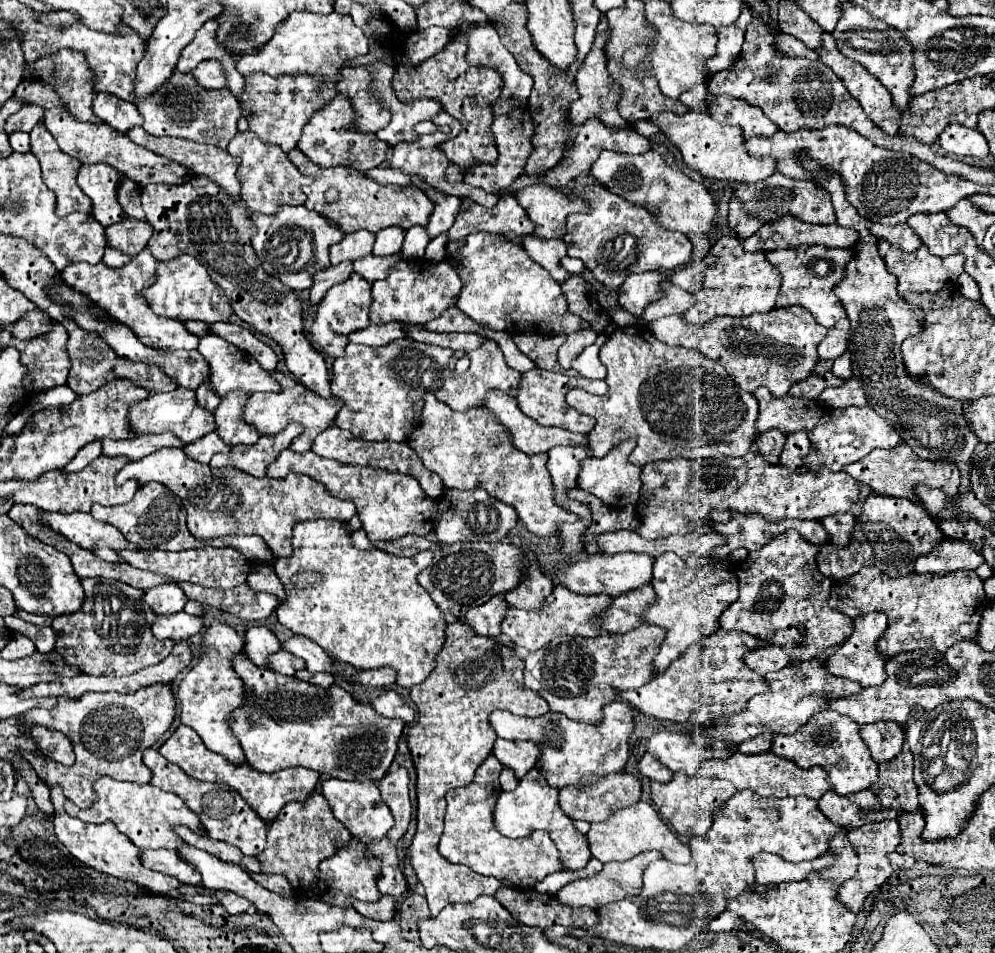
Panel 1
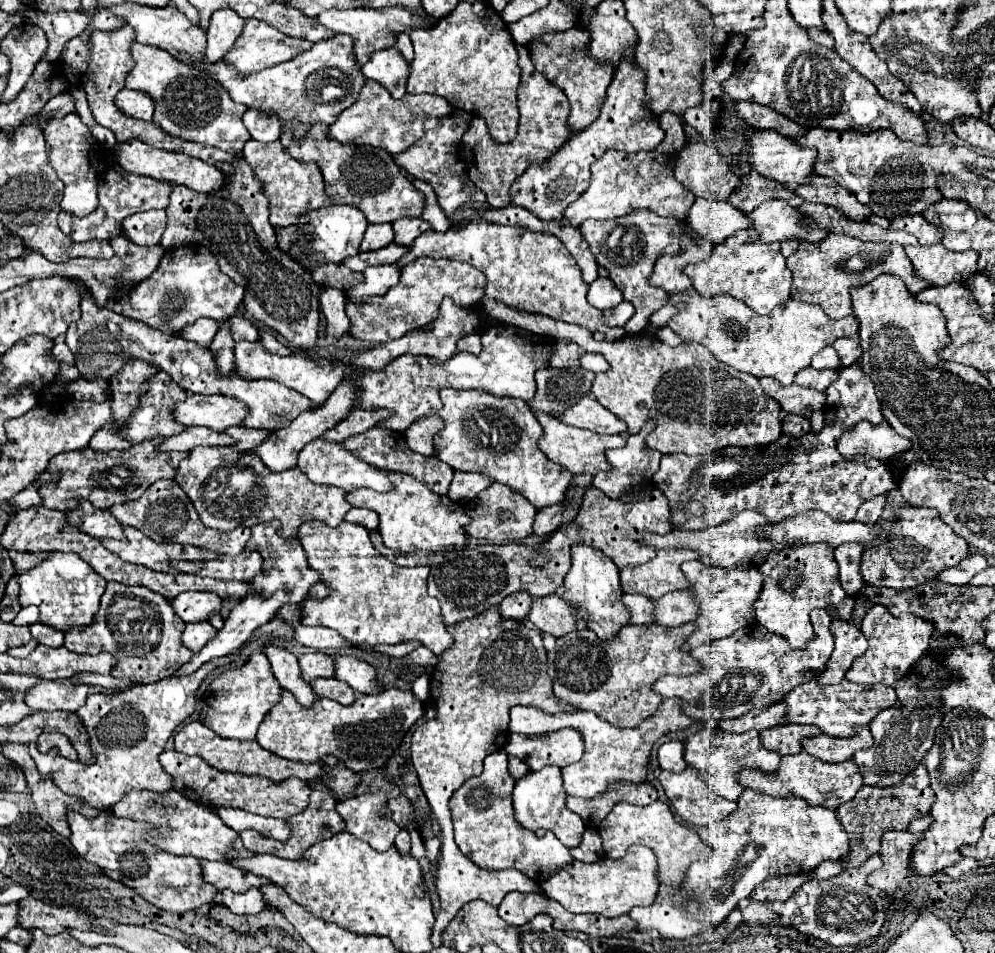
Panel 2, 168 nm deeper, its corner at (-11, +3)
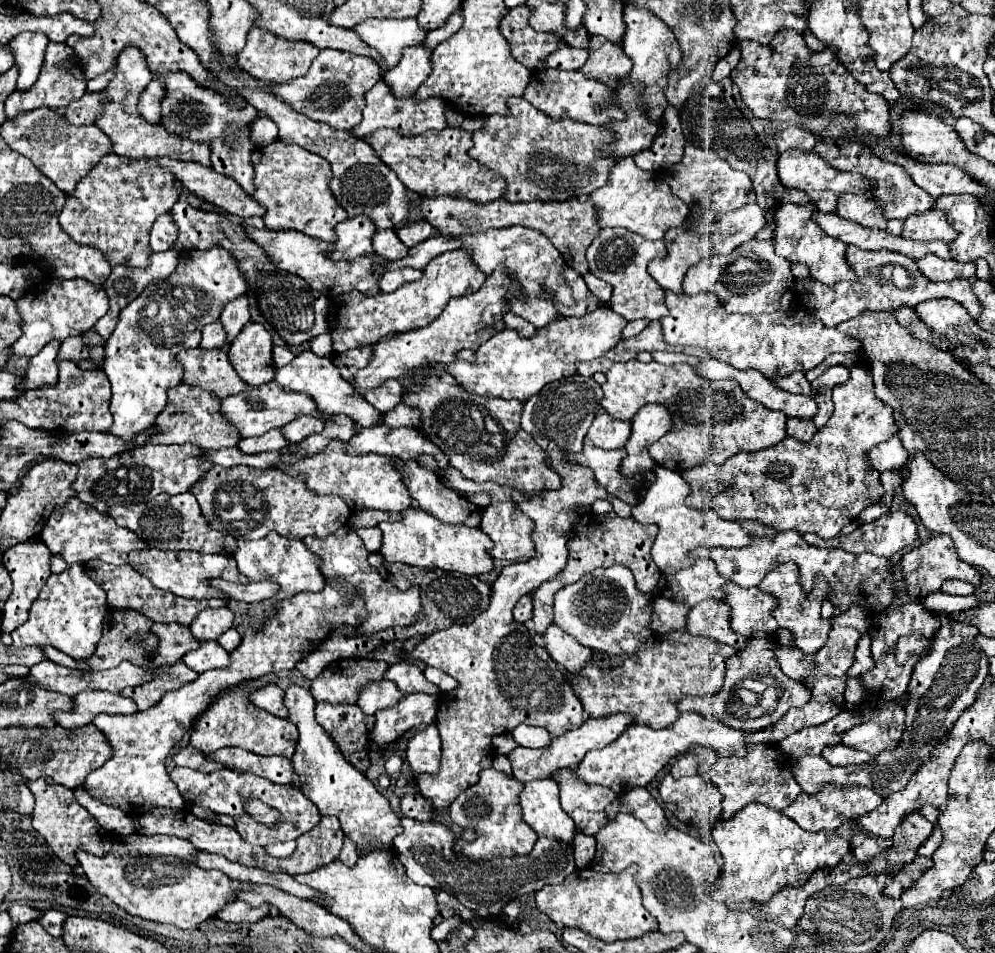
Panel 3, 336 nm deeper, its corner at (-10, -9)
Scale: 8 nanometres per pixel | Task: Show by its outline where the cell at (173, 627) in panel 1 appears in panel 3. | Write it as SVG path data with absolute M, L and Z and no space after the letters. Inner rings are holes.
M201 641L199 649L189 651L183 657L183 663L187 667L191 667L193 671L203 673L203 671L215 669L215 667L219 669L219 667L229 665L229 653L217 641Z

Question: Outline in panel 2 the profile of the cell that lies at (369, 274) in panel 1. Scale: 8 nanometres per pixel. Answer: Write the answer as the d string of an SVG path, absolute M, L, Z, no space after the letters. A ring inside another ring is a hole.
M472 219L470 223L460 227L452 225L448 231L442 233L422 233L410 247L410 253L404 255L398 265L404 267L418 257L446 257L478 267L488 279L484 295L502 301L510 307L524 309L530 313L542 313L566 323L576 323L590 329L592 333L602 331L606 335L606 341L622 339L626 335L622 327L606 327L602 311L594 309L588 303L588 283L582 281L574 257L570 257L568 249L554 235L534 233L516 225L508 227Z

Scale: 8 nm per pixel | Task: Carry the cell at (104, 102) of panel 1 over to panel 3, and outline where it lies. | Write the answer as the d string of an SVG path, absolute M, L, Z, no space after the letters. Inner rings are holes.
M153 79L139 97L137 111L151 125L157 125L161 119L161 109L159 109L161 97L165 97L165 89L161 89L161 83L157 79Z

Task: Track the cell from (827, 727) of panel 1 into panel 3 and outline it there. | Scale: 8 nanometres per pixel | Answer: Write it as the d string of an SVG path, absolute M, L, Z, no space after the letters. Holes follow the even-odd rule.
M831 745L821 751L821 755L831 763L831 765L859 765L859 763L869 763L873 759L869 753L849 749L845 745Z

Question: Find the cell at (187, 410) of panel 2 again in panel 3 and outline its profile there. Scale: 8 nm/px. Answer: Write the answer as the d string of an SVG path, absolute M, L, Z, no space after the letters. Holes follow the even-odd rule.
M273 381L265 383L265 385L259 385L259 387L249 387L245 393L227 397L225 401L221 401L219 413L221 413L223 419L227 419L237 429L237 433L243 439L245 437L257 437L257 435L267 433L269 429L281 427L281 425L289 423L293 417L297 417L299 413L301 415L313 415L313 417L325 419L325 417L321 417L321 413L317 413L313 409L313 399L311 397L305 397L301 393L285 393Z

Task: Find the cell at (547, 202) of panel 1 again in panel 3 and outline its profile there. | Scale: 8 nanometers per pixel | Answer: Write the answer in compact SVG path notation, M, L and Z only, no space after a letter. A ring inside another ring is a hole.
M633 159L617 161L611 171L609 179L603 187L595 189L589 195L589 201L593 203L597 211L597 223L601 229L605 227L625 227L633 233L639 233L645 239L663 239L663 233L679 227L689 217L689 207L671 193L665 179L657 173L639 169Z

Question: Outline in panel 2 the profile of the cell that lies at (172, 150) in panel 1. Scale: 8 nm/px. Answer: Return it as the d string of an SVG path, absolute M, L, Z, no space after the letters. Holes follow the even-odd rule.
M126 25L118 31L112 31L112 33L96 31L90 39L90 65L88 65L88 71L81 75L80 81L86 92L86 97L88 97L88 105L90 105L90 111L94 115L96 123L100 123L102 127L108 127L116 135L118 143L124 143L128 139L138 139L138 141L144 141L152 147L166 149L166 151L176 151L176 153L186 153L186 155L198 157L198 159L206 161L206 163L212 163L212 165L216 165L220 161L230 161L232 163L236 159L232 153L226 153L222 149L214 149L214 147L208 147L208 145L200 145L200 143L192 143L192 141L184 141L184 139L178 139L174 135L168 135L162 127L158 127L154 123L146 123L146 121L126 117L114 105L114 97L118 95L118 91L124 89L126 73L130 73L130 69L134 67L134 59L130 57L130 43L134 43L134 41L136 41L136 33L134 33L134 29L130 29L130 25Z

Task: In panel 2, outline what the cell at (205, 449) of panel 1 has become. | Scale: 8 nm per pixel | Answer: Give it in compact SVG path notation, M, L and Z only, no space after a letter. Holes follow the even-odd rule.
M230 427L224 433L228 433L234 439L234 447L238 451L252 451L258 445L262 445L262 441L266 441L266 437L270 435L270 431L266 429L246 429L246 427Z

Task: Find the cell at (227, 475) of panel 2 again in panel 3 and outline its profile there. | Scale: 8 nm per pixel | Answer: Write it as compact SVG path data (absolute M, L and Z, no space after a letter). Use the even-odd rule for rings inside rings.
M213 465L189 491L197 497L201 513L207 519L207 523L221 533L233 535L237 541L261 539L269 531L277 531L279 535L289 539L303 539L307 535L321 539L321 537L333 535L341 527L347 527L351 517L351 509L341 497L315 495L313 491L305 489L305 483L301 479L293 479L281 469L257 469L257 467L245 467L245 465L225 469L221 465Z

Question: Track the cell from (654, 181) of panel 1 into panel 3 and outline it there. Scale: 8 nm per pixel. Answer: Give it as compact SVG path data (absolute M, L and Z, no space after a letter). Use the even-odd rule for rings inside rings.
M793 203L781 205L773 213L775 229L773 229L773 241L775 241L775 253L789 259L805 263L811 271L811 277L817 277L817 281L825 285L833 285L837 281L853 281L855 275L849 269L845 261L845 249L847 245L843 241L837 241L835 237L829 237L813 219L811 219L811 205L799 207Z

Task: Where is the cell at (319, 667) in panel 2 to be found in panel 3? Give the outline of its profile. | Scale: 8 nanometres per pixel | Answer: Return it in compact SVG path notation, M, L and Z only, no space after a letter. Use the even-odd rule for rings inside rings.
M345 659L335 661L323 669L319 677L311 681L311 695L315 701L357 701L357 685L373 679L381 681L389 663L369 659Z

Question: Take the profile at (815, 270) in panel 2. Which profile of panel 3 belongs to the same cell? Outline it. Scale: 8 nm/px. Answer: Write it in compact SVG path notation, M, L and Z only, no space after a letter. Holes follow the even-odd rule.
M853 245L847 247L847 263L853 269L853 273L857 275L857 281L849 281L849 283L835 283L833 291L807 277L797 281L797 295L803 297L803 301L807 301L809 297L809 305L801 305L805 307L805 311L813 313L825 327L837 327L841 321L847 321L851 317L855 317L857 313L861 313L861 309L873 309L873 311L897 311L901 307L909 307L915 309L921 301L927 299L941 299L941 297L951 297L955 301L959 301L963 307L967 307L967 311L971 313L973 319L979 317L979 303L975 301L975 295L971 291L971 283L969 281L953 281L953 283L931 283L925 281L923 273L917 269L915 261L901 255L901 253L893 253L893 251L861 251Z

